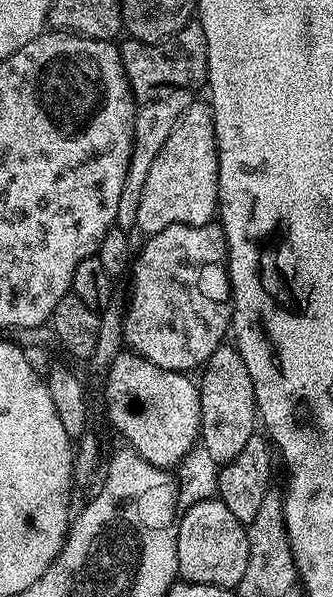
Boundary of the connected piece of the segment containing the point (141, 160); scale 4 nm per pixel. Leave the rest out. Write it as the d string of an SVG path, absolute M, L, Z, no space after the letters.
M174 88L172 90L166 91L164 94L161 94L161 95L166 94L166 96L158 95L156 98L153 98L153 99L158 98L158 100L150 99L148 102L145 102L145 103L150 102L150 104L145 104L142 106L142 108L140 105L140 107L138 107L136 109L135 115L132 117L132 120L131 120L131 123L133 125L133 149L131 150L131 158L129 159L129 165L127 166L127 178L123 182L123 194L119 194L119 210L117 211L116 227L129 230L129 229L132 229L134 227L134 225L136 225L137 211L139 210L139 198L143 198L143 185L145 185L145 183L147 183L147 170L151 170L151 165L153 165L153 163L155 163L155 158L157 158L159 156L159 150L161 150L163 148L163 142L167 142L167 138L171 138L171 130L177 124L177 119L179 117L181 117L181 115L183 114L183 110L187 110L187 106L191 103L194 103L195 96L192 96L191 93L192 93L192 91L190 91L189 88Z

